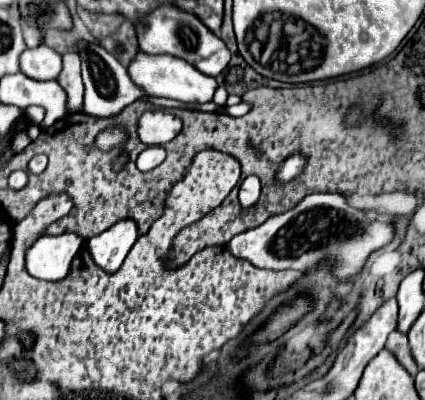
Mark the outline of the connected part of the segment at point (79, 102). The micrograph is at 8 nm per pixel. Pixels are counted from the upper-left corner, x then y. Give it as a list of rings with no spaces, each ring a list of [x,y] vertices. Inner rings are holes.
[[[66,52],[62,56],[62,72],[56,82],[60,82],[66,92],[68,114],[84,112],[84,84],[80,76],[80,56],[76,52]]]

